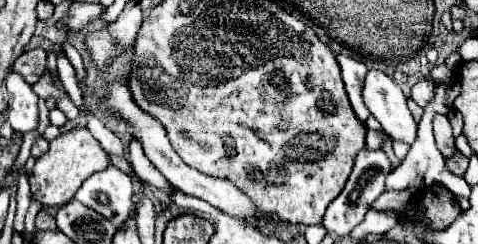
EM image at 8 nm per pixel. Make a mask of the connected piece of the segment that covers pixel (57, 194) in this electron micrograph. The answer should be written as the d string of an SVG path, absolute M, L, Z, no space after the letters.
M73 128L57 136L49 144L49 152L41 158L37 158L33 166L33 174L29 178L31 194L43 204L43 206L55 206L55 204L67 204L77 188L81 188L83 180L87 180L93 172L105 170L109 166L109 154L101 148L101 144L95 140L95 136L87 128Z

